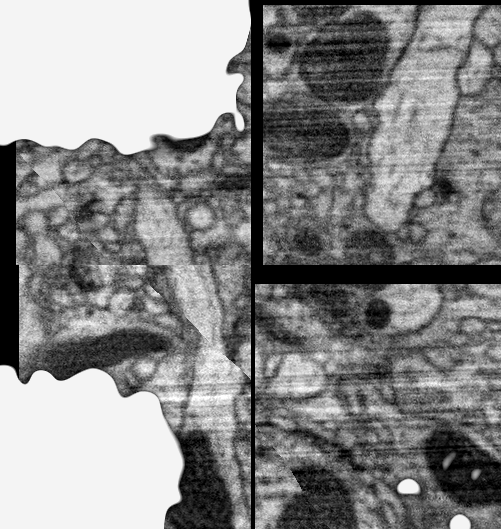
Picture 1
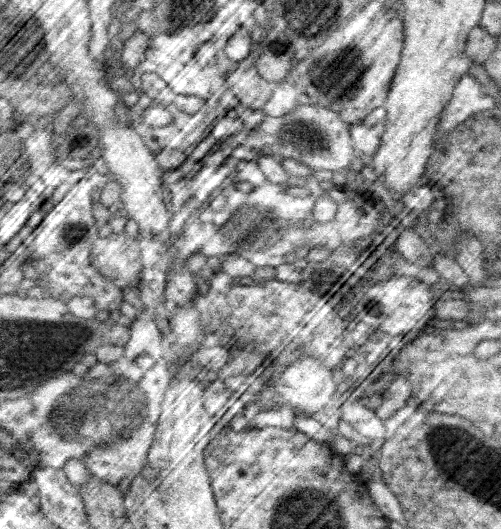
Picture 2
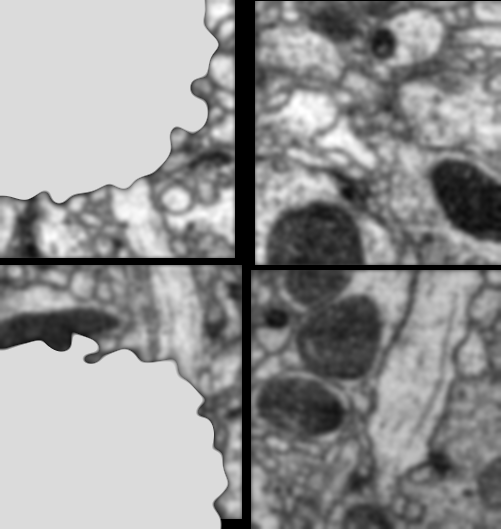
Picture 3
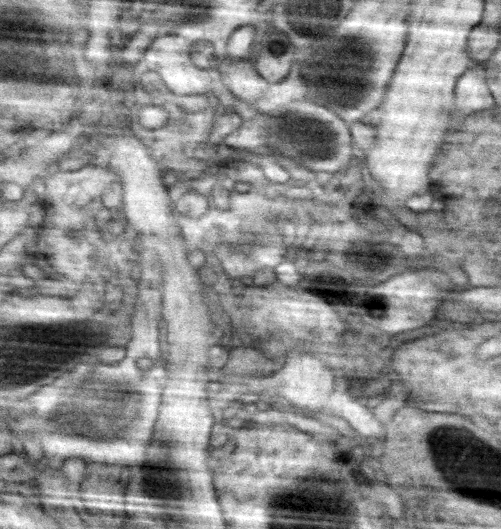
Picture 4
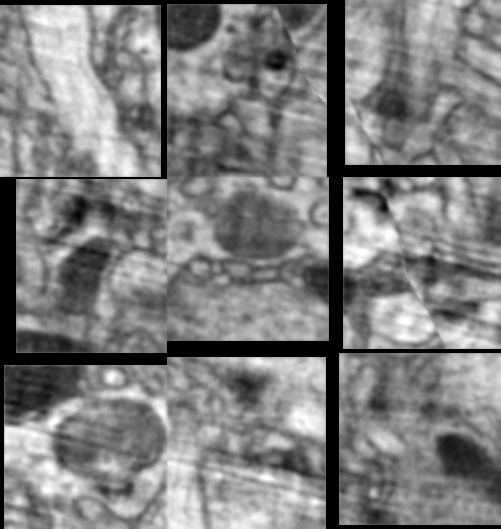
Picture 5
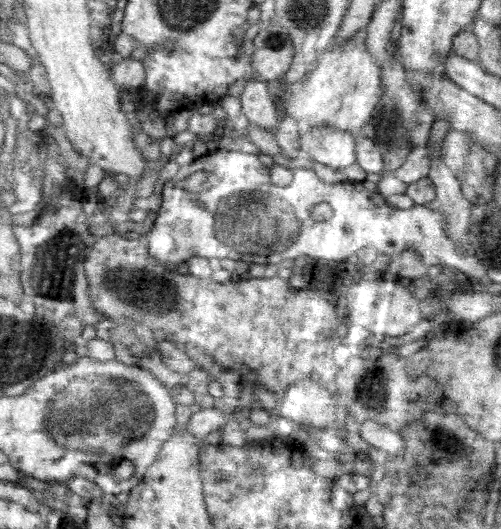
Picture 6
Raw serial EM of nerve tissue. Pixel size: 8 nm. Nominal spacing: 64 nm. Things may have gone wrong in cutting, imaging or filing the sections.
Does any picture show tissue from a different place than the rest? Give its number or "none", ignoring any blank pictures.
none

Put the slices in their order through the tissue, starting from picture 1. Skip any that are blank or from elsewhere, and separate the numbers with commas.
1, 3, 4, 2, 5, 6

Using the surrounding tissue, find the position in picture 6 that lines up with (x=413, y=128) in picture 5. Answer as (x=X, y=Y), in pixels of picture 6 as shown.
(x=410, y=153)

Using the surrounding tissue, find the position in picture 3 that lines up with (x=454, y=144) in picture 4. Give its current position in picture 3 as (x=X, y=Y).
(x=454, y=414)

